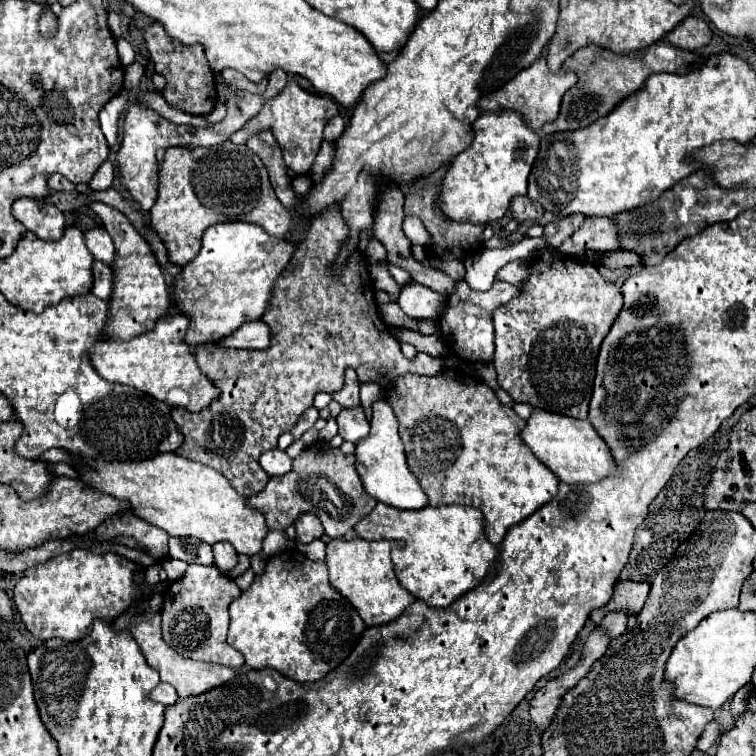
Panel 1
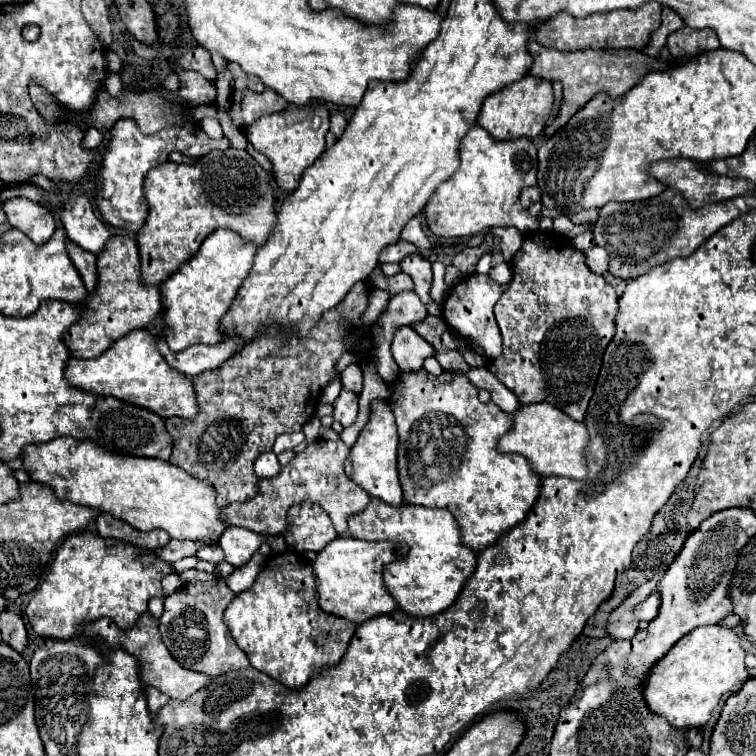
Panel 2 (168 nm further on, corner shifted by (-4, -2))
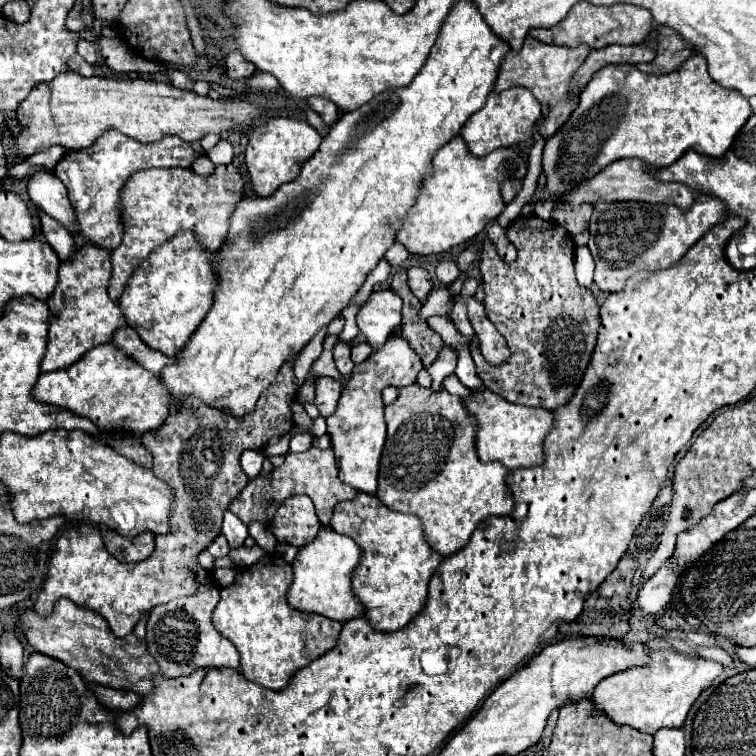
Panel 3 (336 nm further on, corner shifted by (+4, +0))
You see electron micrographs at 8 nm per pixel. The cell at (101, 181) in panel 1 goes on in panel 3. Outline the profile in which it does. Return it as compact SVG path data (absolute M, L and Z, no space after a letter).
M42 170L42 172L36 172L34 176L30 176L28 196L46 214L50 214L58 222L62 222L68 232L72 232L76 228L76 218L74 218L72 204L68 200L66 186L54 174Z

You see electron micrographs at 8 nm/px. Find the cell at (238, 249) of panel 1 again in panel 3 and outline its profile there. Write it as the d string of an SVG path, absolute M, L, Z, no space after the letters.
M180 232L160 248L156 248L142 266L136 268L124 288L118 304L126 324L132 326L152 350L164 354L180 354L192 332L208 314L216 288L216 272L212 270L212 252L202 252L196 236Z

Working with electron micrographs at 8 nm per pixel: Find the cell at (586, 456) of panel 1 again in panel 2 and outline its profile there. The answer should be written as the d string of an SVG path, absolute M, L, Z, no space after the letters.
M540 402L518 408L518 412L514 414L514 426L508 434L500 438L498 450L518 452L526 456L532 468L542 476L564 476L584 480L588 476L588 462L586 462L588 440L590 436L584 422L576 422L556 406Z

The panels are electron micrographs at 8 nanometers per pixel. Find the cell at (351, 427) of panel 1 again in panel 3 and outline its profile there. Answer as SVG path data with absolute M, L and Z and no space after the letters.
M314 376L314 384L316 384L316 390L314 390L314 406L318 408L320 416L328 418L334 410L336 410L336 402L340 398L340 382L328 378L328 376Z

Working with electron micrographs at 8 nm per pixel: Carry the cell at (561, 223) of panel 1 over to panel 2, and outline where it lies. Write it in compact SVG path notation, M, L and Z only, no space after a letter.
M583 210L578 213L571 212L568 217L574 224L582 224L582 222L596 222L598 218L598 210Z

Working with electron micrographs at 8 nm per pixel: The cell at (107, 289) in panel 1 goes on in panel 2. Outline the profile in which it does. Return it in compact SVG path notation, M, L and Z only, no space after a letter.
M68 242L68 252L70 252L70 258L74 262L74 266L78 268L84 284L86 284L86 290L90 294L94 294L96 286L98 286L98 268L96 268L96 256L82 250L80 246L76 246L74 242Z

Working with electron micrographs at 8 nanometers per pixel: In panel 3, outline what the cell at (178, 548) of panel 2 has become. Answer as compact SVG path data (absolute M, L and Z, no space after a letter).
M312 446L312 448L308 448L306 452L300 452L300 454L292 454L292 452L286 454L286 460L280 468L272 470L270 474L264 474L264 476L258 476L254 480L250 480L248 486L230 504L228 510L234 512L244 524L250 524L252 520L270 524L274 514L276 514L276 508L284 502L284 498L294 496L294 494L310 496L314 506L316 506L316 514L318 514L320 522L328 526L334 506L342 500L352 500L358 492L338 478L338 468L336 468L332 448L318 450L318 448Z

